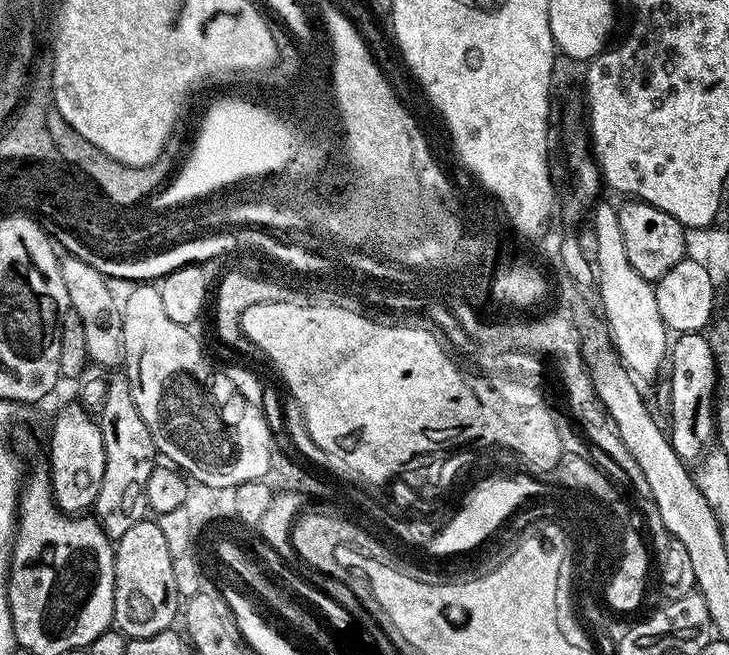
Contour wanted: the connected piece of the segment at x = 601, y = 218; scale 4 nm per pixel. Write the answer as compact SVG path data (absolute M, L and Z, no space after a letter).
M599 204L595 205L597 206L596 217L590 220L590 226L598 234L599 251L595 261L598 271L595 273L595 279L598 295L600 294L600 304L604 307L602 316L611 332L612 344L624 367L641 381L648 379L651 381L659 373L669 353L670 329L664 324L662 315L658 312L653 285L642 274L636 272L626 256L626 250L623 249L617 205Z

